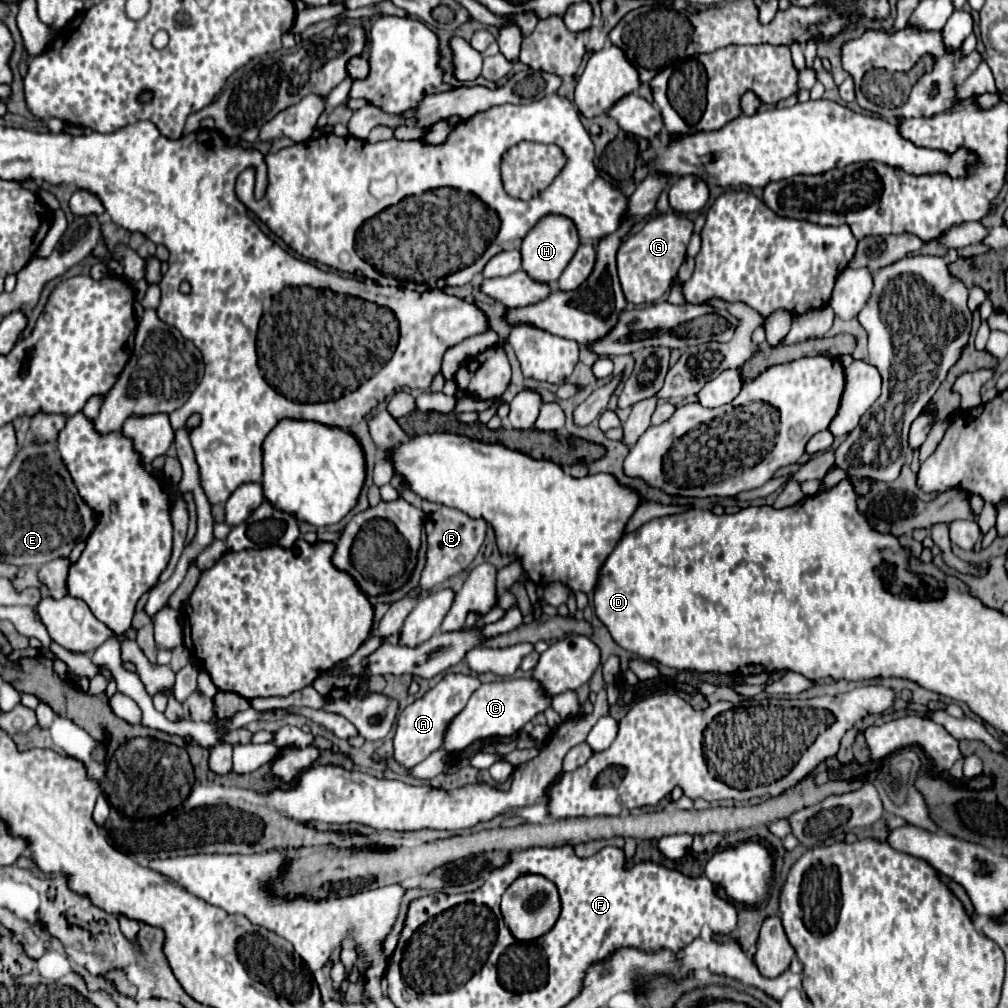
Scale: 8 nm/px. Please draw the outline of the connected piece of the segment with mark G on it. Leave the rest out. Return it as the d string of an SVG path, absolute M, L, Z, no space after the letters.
M668 212L648 220L640 232L622 240L618 248L618 276L628 302L640 306L652 304L664 296L664 292L676 282L678 268L686 258L686 244L690 242L690 236L692 222L686 216Z

